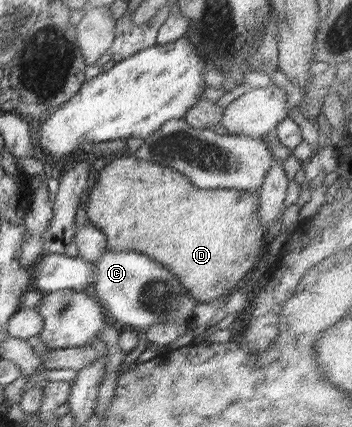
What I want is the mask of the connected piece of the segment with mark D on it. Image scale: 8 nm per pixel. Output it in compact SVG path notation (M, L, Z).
M131 156L115 159L100 170L95 179L94 188L83 206L89 220L106 236L108 249L138 250L146 254L170 270L198 303L218 302L259 260L265 246L262 236L266 228L258 214L260 200L256 191L196 188L187 176L174 168Z

